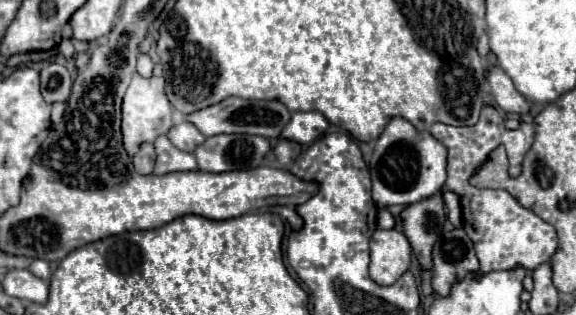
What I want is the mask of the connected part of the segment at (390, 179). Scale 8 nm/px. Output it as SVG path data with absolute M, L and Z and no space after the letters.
M395 117L389 121L387 129L377 139L373 159L369 165L373 197L379 207L413 205L437 195L445 185L447 149L439 141L435 141L435 137L431 137L429 131L419 131L409 121Z

